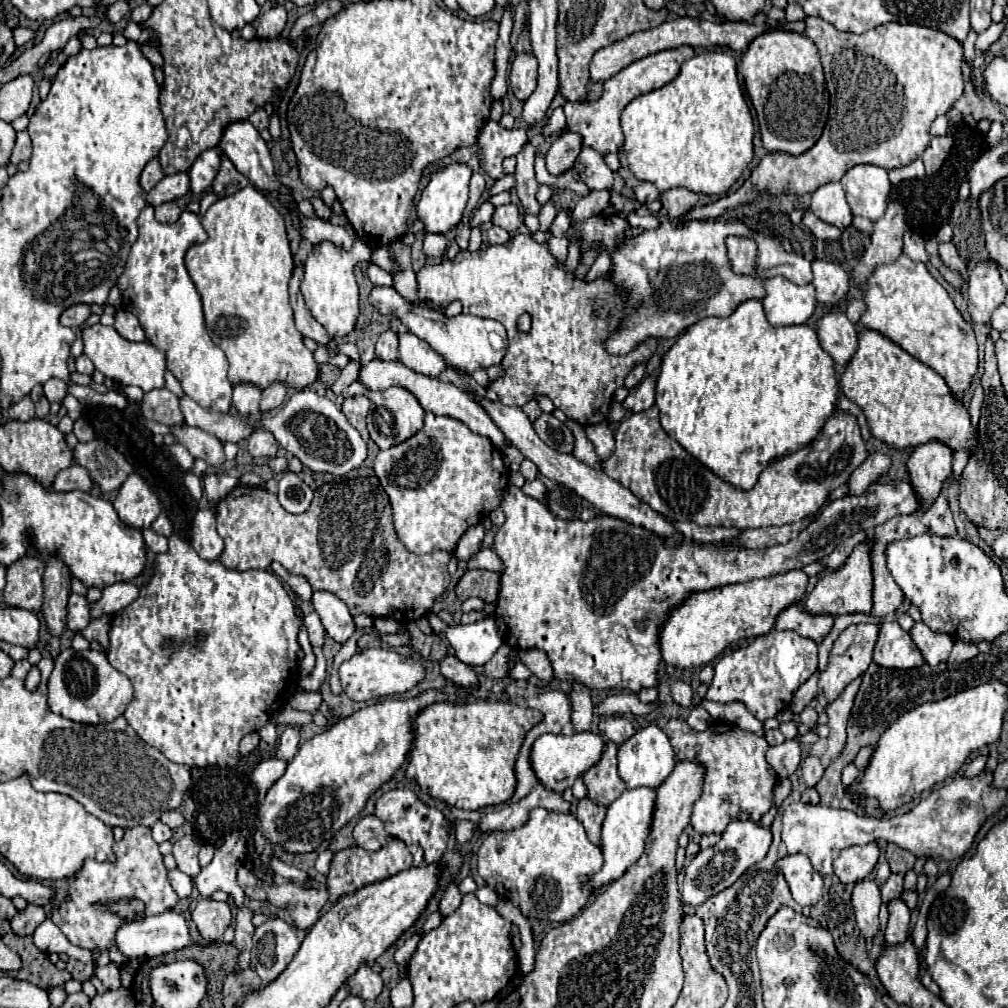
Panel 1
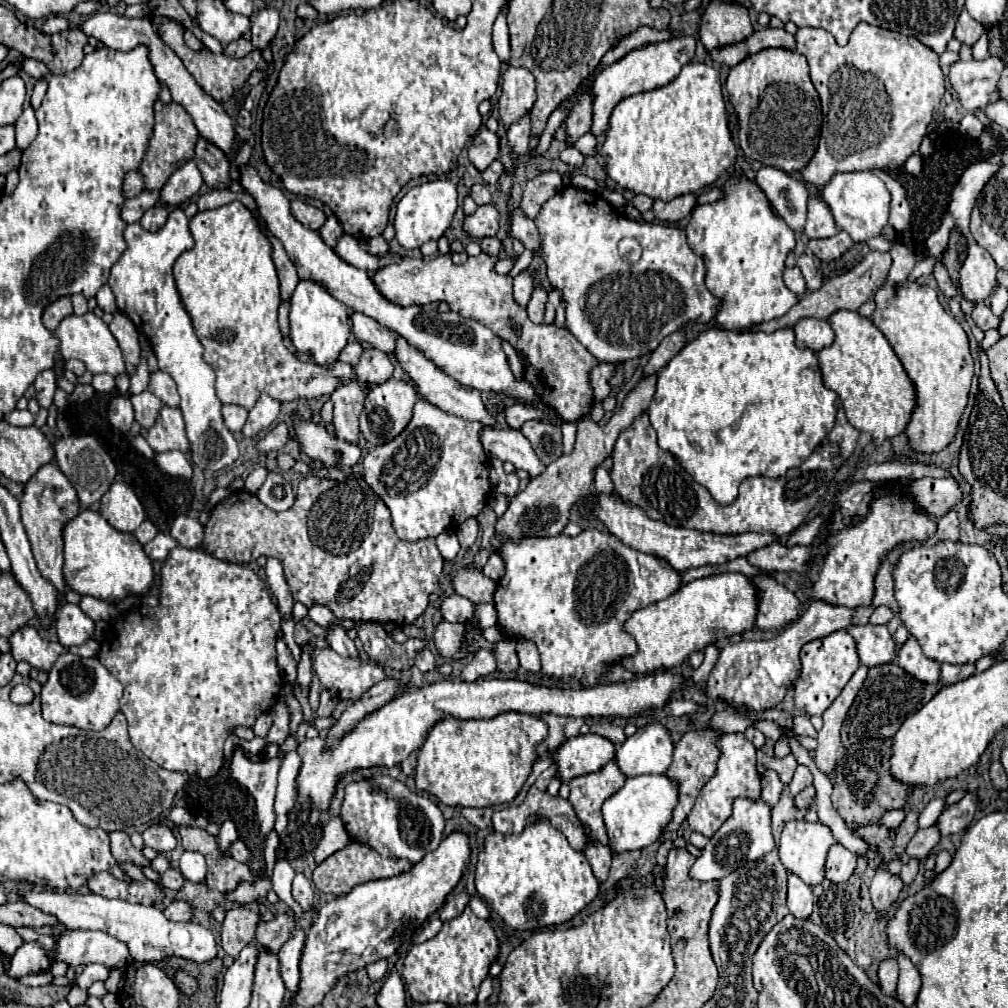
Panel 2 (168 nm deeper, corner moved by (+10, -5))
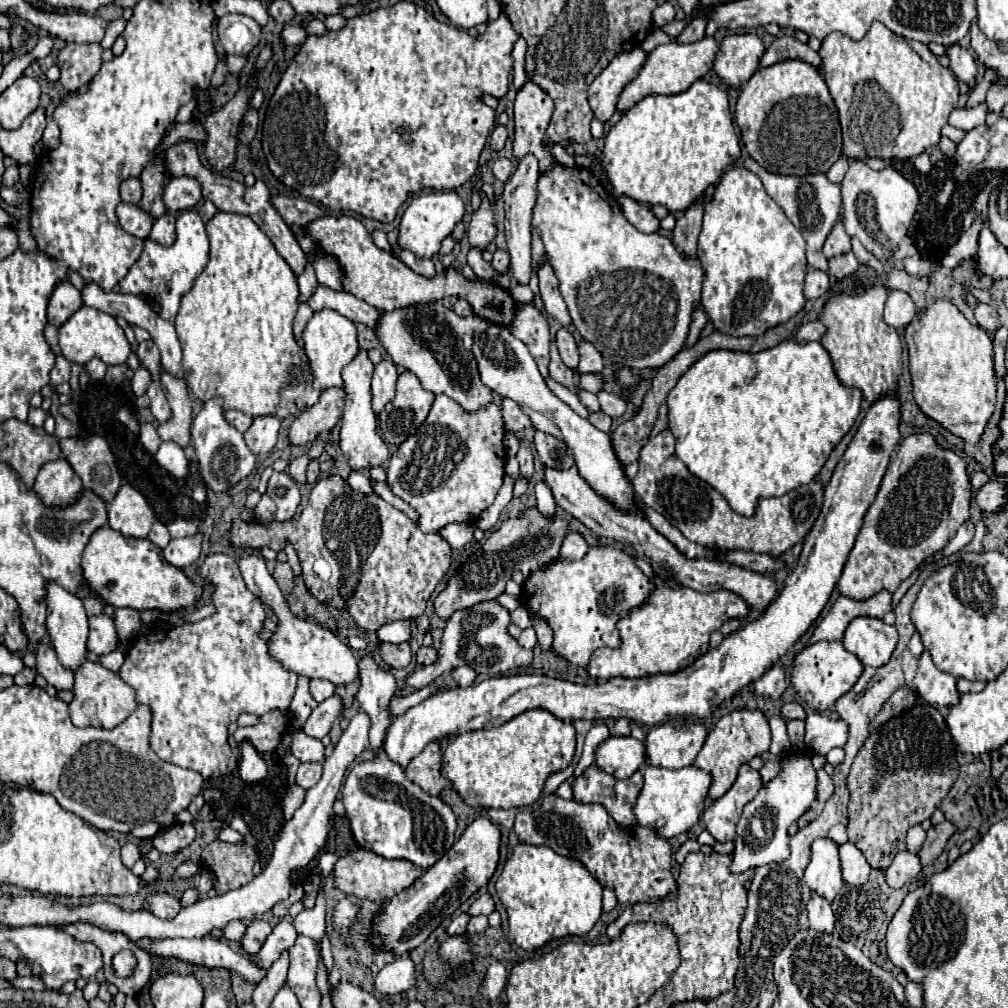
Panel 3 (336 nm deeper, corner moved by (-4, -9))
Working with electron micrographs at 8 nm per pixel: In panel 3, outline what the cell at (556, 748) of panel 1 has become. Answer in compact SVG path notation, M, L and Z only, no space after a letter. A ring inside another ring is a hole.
M610 736L598 746L596 764L614 778L628 778L642 764L646 764L644 742L636 740L634 736Z

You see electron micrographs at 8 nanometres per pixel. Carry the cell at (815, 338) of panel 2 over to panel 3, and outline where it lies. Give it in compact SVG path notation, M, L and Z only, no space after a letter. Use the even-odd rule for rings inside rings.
M814 320L814 322L804 322L804 324L796 330L794 340L796 340L798 344L806 344L806 342L812 342L812 340L820 340L820 336L822 336L824 332L826 332L826 328L824 328L822 322L818 322L818 320Z

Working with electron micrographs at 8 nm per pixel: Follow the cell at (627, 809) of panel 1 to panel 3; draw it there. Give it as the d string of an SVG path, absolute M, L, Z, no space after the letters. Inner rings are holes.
M648 764L644 770L644 788L640 790L640 796L634 808L638 824L656 828L658 834L664 838L684 834L698 822L700 810L704 810L704 800L708 796L710 784L712 784L712 776L708 776L708 772L696 766L666 770L666 768L656 768Z

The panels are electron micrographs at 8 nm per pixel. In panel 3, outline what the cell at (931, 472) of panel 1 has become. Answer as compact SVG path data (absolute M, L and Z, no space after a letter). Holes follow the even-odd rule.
M934 300L906 328L914 400L920 410L962 440L976 444L994 414L996 376L988 332L970 324L950 300Z

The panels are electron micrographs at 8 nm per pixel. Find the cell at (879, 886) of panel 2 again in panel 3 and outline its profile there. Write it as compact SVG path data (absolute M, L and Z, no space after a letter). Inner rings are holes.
M900 850L894 858L894 862L890 864L890 868L886 870L886 882L890 888L902 888L904 884L908 884L914 876L918 876L918 872L922 870L920 858L916 852Z

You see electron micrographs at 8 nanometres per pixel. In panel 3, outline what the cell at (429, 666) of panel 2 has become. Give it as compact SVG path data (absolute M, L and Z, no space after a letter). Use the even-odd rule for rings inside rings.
M420 646L420 648L418 648L418 652L416 652L416 662L418 662L418 664L422 664L422 666L432 664L436 658L438 658L438 652L436 652L432 646L430 646L430 648Z

